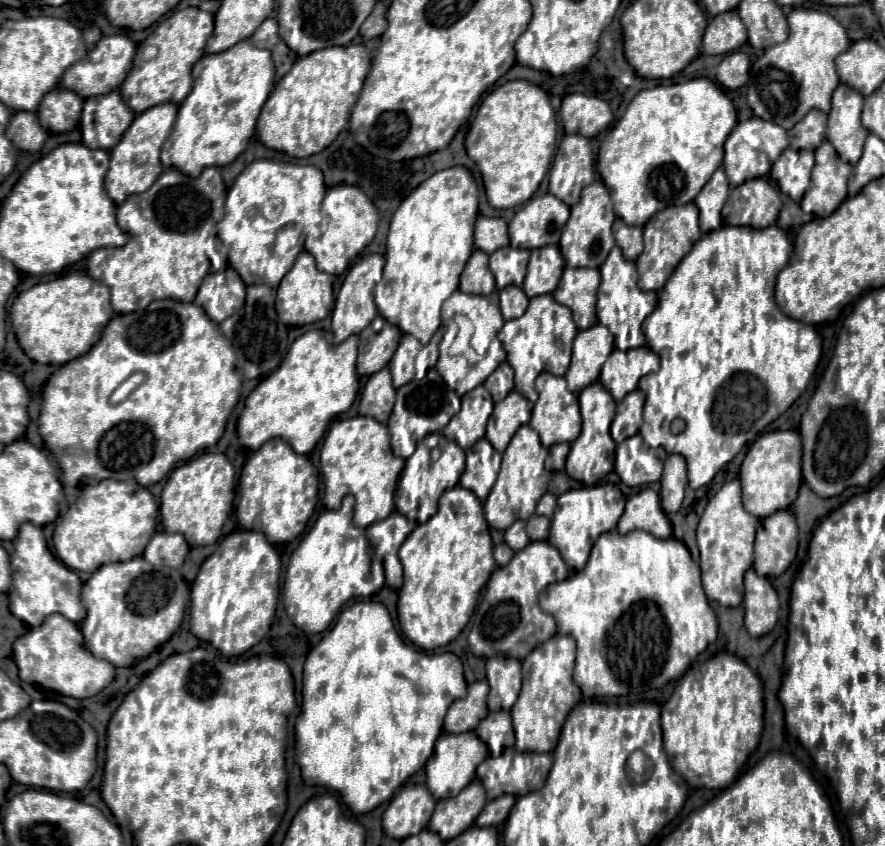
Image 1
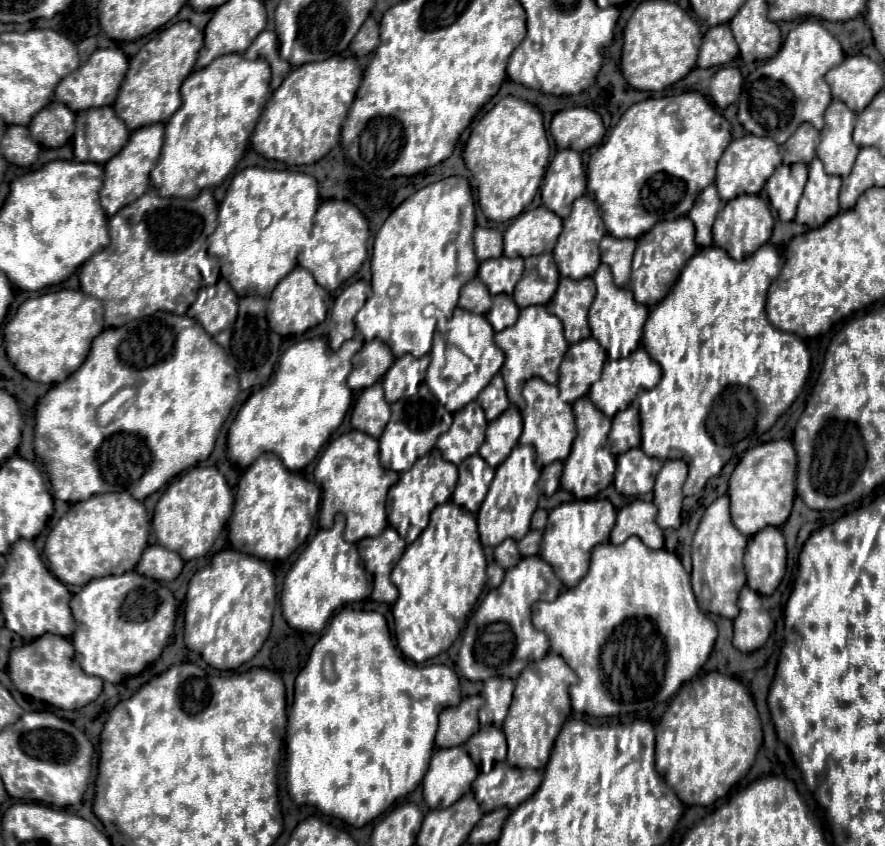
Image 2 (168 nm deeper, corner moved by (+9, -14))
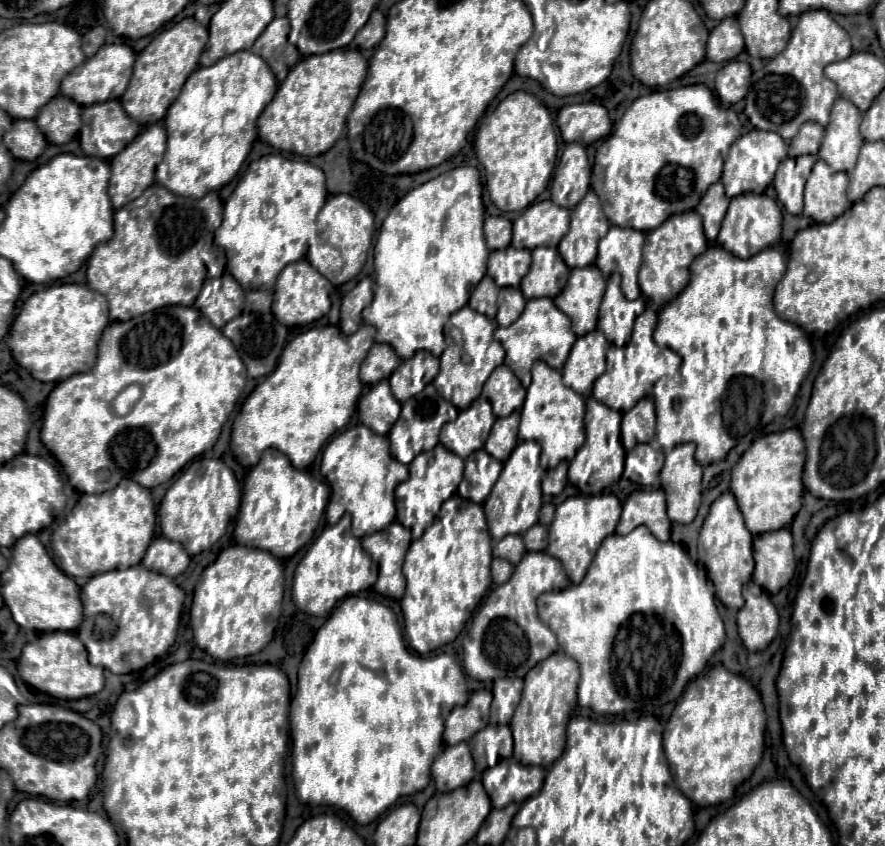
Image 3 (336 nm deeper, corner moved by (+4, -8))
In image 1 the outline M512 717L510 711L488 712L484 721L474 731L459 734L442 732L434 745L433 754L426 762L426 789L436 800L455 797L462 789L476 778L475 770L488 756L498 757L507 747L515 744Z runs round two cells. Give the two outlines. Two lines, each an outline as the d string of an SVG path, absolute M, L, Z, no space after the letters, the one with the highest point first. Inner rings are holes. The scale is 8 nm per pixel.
M510 711L488 712L485 720L475 728L474 734L488 745L490 756L498 757L506 747L514 746L515 734L511 720Z
M443 731L435 742L433 754L430 754L430 759L424 766L427 775L426 789L429 789L436 800L455 797L476 778L475 770L488 756L490 756L488 745L485 745L474 731L459 734Z

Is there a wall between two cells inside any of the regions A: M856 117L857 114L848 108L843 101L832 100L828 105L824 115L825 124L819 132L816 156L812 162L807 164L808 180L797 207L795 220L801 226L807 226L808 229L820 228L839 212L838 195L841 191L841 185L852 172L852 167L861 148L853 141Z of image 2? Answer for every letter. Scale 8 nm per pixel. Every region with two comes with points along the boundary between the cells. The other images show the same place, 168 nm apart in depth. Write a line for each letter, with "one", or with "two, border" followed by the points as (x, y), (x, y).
A: two, border (817, 155), (817, 158), (827, 172), (837, 174), (843, 179)

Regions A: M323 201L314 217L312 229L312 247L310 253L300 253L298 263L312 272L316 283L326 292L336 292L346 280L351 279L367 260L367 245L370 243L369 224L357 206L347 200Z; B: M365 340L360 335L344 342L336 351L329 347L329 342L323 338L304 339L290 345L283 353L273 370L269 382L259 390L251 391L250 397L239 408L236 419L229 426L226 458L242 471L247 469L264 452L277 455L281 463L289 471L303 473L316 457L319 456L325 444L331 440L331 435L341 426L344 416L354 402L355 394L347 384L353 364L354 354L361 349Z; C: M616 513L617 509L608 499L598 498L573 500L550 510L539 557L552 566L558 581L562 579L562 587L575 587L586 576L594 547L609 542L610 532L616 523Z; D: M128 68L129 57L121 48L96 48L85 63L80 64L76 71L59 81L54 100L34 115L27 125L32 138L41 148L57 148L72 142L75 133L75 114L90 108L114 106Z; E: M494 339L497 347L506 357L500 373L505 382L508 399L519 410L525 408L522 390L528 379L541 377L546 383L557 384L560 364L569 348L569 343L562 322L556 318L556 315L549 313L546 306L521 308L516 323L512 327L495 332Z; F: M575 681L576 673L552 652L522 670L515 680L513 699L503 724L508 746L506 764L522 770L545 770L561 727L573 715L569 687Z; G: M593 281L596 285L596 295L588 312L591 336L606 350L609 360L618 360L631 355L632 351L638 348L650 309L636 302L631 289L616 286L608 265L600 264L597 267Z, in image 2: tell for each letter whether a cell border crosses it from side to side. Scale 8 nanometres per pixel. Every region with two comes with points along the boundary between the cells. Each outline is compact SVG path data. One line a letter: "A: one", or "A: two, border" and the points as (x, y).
A: one
B: one
C: one
D: two, border (54, 100), (67, 105), (75, 113)
E: one
F: one
G: one

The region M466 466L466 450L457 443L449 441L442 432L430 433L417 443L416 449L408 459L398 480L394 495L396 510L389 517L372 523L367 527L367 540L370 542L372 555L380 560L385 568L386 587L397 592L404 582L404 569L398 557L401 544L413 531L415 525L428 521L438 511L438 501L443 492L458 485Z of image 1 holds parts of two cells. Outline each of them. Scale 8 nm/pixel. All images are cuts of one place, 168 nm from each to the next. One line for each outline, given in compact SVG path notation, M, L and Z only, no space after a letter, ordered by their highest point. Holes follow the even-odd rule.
M442 432L430 433L417 443L398 480L394 495L395 508L414 525L423 524L438 511L438 501L443 492L458 485L466 466L466 450L449 441Z
M393 510L393 513L389 517L382 519L382 521L372 523L365 529L367 540L370 542L372 555L378 558L385 568L386 587L387 589L390 587L394 589L393 592L400 590L402 582L404 582L404 569L398 557L399 548L401 548L401 544L407 539L411 531L413 531L414 526L405 515L401 515L397 510Z

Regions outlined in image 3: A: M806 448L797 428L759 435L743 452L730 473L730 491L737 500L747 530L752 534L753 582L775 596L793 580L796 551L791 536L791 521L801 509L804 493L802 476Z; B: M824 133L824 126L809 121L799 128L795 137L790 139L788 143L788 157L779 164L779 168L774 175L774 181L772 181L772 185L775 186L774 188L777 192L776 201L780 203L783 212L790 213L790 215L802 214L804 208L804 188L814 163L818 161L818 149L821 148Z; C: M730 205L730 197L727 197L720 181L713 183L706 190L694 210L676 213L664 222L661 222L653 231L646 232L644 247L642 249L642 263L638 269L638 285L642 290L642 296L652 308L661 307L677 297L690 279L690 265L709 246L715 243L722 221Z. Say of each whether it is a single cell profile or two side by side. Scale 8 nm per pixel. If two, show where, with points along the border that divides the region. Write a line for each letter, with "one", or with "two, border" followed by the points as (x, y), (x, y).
A: two, border (789, 528), (776, 528), (760, 532), (753, 537)
B: two, border (816, 155), (801, 154), (795, 157), (788, 156)
C: two, border (693, 210), (700, 216), (704, 237), (709, 242)

